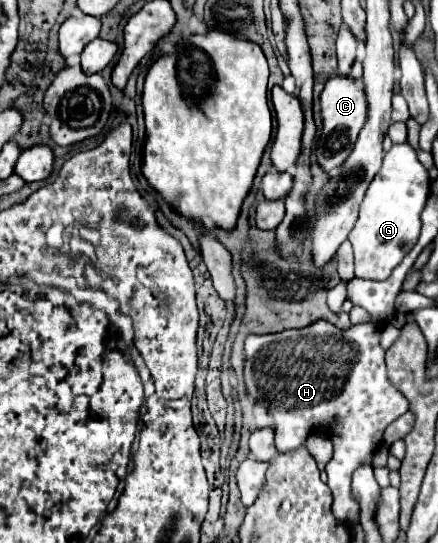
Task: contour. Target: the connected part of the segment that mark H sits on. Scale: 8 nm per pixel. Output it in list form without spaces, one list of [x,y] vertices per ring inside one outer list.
[[[398,275],[398,279],[390,277],[388,281],[352,279],[352,281],[360,281],[360,297],[368,297],[368,313],[372,315],[372,321],[368,323],[352,325],[350,329],[342,331],[328,321],[314,321],[302,329],[286,329],[270,335],[248,335],[244,345],[246,389],[256,401],[262,399],[268,405],[268,411],[274,415],[276,449],[280,453],[286,453],[288,449],[290,451],[298,449],[298,443],[304,443],[310,433],[326,433],[332,439],[334,455],[325,467],[327,485],[332,489],[332,497],[334,497],[332,513],[338,521],[350,527],[358,523],[356,501],[352,499],[350,493],[352,473],[362,465],[372,465],[372,455],[382,445],[384,429],[408,411],[408,399],[398,389],[394,389],[394,385],[386,377],[384,349],[380,345],[382,327],[388,325],[396,315],[394,301],[402,291],[402,281],[404,281],[402,277],[404,275]]]

